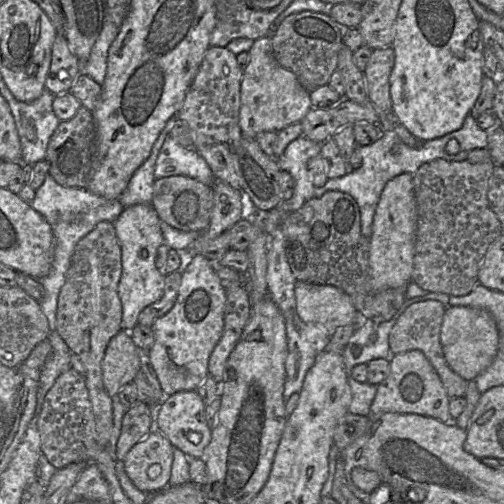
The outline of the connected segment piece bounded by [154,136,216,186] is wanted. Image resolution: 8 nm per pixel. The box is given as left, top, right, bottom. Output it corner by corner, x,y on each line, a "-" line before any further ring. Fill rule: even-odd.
168,136
158,154
154,177
159,179
178,175
188,176
210,186
216,179
205,159
195,148
183,147

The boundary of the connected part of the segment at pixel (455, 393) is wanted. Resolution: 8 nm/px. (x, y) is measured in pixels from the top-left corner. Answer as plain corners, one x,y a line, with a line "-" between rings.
427,299
408,306
398,317
389,333
389,347
392,355
420,350
438,373
444,389
450,399
464,397
468,381
454,372
445,360
440,341
441,326
447,307
438,300

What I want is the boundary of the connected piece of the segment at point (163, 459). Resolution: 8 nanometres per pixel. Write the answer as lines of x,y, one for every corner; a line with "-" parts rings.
153,427
153,431
129,450
123,466
138,490
155,494
169,485
173,449
168,439

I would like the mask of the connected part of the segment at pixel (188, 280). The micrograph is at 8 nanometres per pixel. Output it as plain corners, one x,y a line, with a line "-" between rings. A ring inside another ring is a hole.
193,254
186,261
174,306
151,326
154,344
147,354
165,397
179,391
196,391
209,375
209,357
223,334
226,293
209,260

